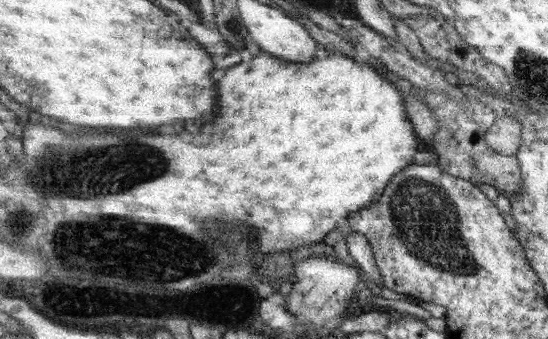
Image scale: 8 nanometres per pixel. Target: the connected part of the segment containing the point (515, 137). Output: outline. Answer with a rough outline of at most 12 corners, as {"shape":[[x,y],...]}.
{"shape":[[500,115],[487,143],[501,155],[523,144],[520,118]]}

